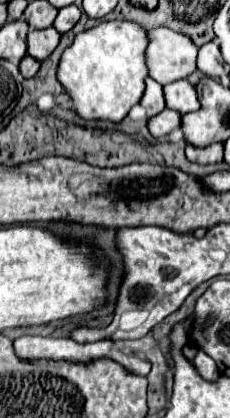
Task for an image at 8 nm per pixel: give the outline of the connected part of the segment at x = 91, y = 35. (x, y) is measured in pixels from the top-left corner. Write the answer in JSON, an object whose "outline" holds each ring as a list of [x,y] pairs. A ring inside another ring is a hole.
{"outline":[[[103,21],[83,33],[63,51],[57,79],[71,97],[73,111],[85,119],[107,119],[119,123],[145,91],[145,29],[131,21]]]}

